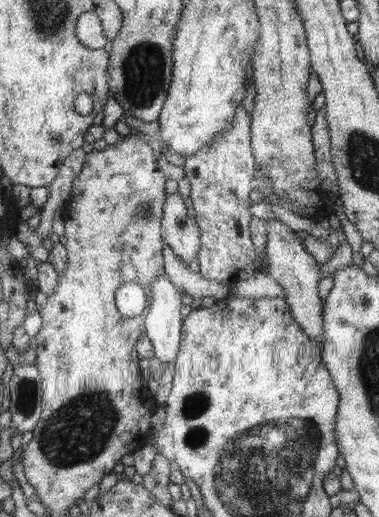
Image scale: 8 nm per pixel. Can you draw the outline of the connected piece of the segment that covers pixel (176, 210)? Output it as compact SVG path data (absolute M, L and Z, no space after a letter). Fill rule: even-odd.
M171 194L165 203L163 213L163 243L168 245L178 259L186 265L197 267L196 260L200 251L200 234L195 221L188 216L188 208L181 194Z

